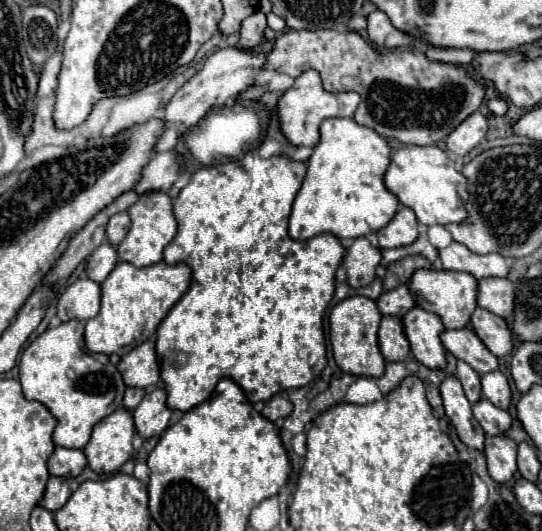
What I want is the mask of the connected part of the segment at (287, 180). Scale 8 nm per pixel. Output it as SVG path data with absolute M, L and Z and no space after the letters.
M247 152L241 160L231 160L227 164L217 164L217 166L209 166L209 168L199 168L191 176L189 184L179 192L177 200L173 202L173 212L175 212L179 230L177 230L177 236L165 248L165 262L167 264L181 264L181 262L187 264L193 270L193 278L191 278L189 290L169 310L169 314L165 316L165 320L157 328L155 352L157 352L157 362L161 366L161 382L163 382L163 388L167 392L169 410L187 412L187 410L195 408L197 404L205 402L221 378L231 378L233 382L237 382L241 386L241 390L245 392L247 400L251 404L257 404L257 402L269 400L271 396L275 396L281 390L307 386L315 376L321 374L321 358L323 358L323 368L325 368L327 348L325 348L325 336L323 336L323 314L325 314L329 300L333 298L335 270L341 264L345 250L343 250L341 242L331 234L319 234L319 236L313 236L313 238L303 240L303 242L289 238L289 234L287 234L289 212L291 212L293 198L297 196L297 192L301 188L305 172L307 172L307 166L303 162L293 162L285 156L259 158L255 152Z

